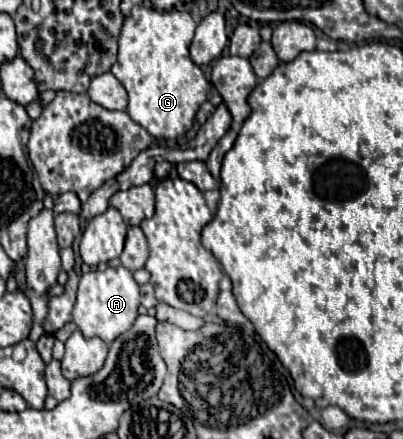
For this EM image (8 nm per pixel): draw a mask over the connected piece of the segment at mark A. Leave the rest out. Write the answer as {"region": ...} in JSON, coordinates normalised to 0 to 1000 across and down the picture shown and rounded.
{"region":[[[263,608],[258,617],[223,617],[199,631],[194,677],[184,690],[184,736],[213,768],[248,768],[263,781],[293,772],[342,722],[347,649],[333,640],[328,617],[313,608]]]}

